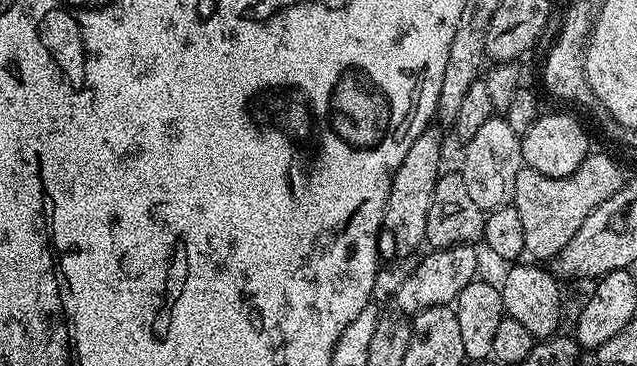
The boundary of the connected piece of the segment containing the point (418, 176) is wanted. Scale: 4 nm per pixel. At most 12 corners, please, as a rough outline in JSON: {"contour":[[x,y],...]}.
{"contour":[[433,131],[409,145],[383,227],[403,251],[425,243],[443,155]]}

